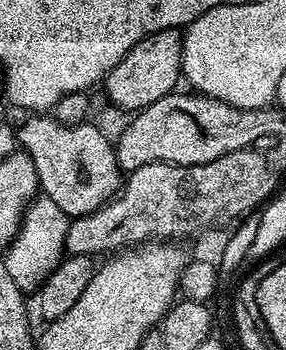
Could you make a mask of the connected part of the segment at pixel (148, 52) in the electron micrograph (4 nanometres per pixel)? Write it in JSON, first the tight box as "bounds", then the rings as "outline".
{"bounds":[104,28,183,113],"outline":[[[179,28],[164,29],[143,37],[135,47],[106,75],[104,88],[106,95],[122,111],[137,113],[148,105],[160,101],[160,97],[171,94],[174,87],[183,78],[182,40],[183,32]]]}

